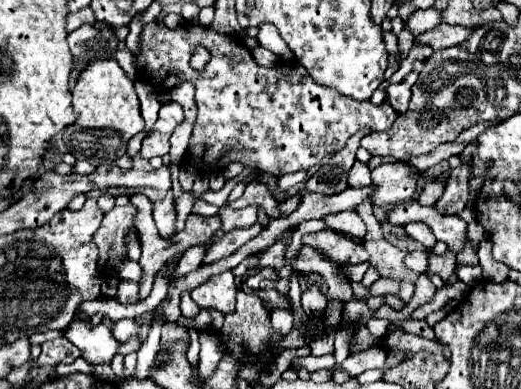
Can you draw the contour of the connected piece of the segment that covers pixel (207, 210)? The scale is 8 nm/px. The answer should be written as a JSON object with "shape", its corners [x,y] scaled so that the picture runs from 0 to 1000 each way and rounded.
{"shape":[[[376,514],[369,545],[390,555],[411,555],[418,550],[420,537],[413,527],[401,527],[397,517]]]}

